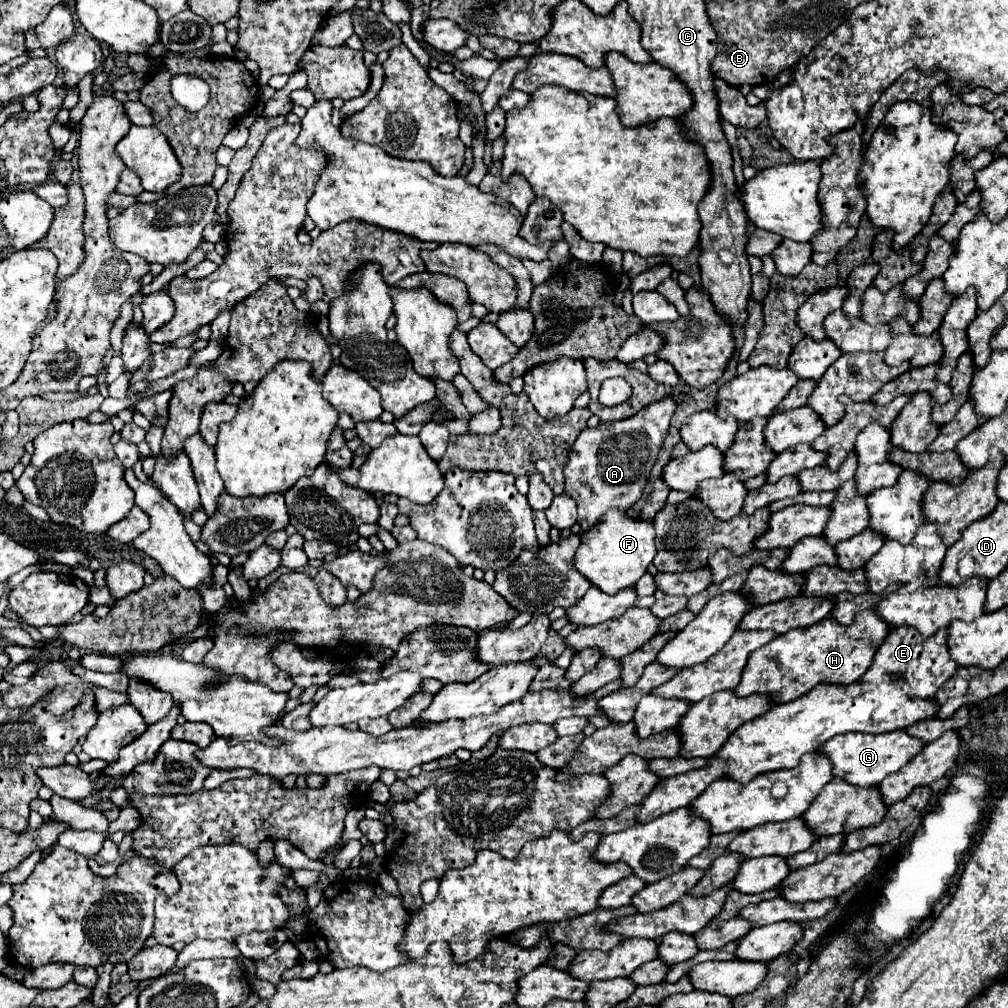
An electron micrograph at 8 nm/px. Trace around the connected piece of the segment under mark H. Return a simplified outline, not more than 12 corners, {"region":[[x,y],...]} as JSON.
{"region":[[872,608],[750,654],[736,694],[780,704],[852,684],[888,632]]}

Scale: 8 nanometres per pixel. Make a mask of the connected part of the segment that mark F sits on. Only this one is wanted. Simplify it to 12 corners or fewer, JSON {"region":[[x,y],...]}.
{"region":[[610,508],[580,534],[574,566],[602,592],[654,560],[652,522]]}

